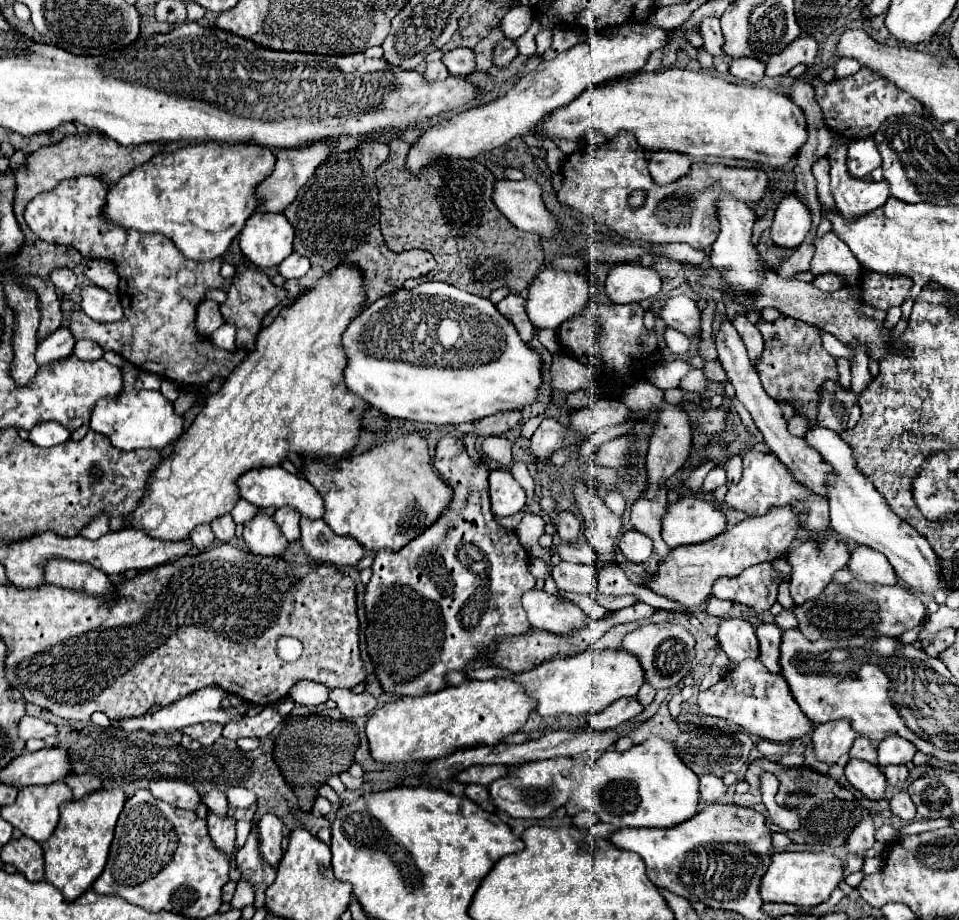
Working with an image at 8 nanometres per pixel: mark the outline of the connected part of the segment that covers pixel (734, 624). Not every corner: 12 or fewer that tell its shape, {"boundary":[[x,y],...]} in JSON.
{"boundary":[[724,620],[718,642],[734,664],[760,658],[756,628]]}

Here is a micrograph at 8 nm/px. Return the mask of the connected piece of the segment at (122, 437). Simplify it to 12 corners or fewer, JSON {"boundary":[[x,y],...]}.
{"boundary":[[124,390],[96,404],[90,428],[120,450],[166,448],[184,416],[154,390]]}

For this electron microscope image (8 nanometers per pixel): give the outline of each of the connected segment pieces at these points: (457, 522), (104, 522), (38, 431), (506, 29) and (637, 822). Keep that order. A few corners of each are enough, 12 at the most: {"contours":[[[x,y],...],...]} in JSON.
{"contours":[[[444,436],[436,526],[376,552],[368,656],[400,698],[532,628],[490,466]],[[100,512],[80,530],[84,538],[100,538],[110,532],[110,512]],[[40,424],[30,430],[36,446],[56,446],[70,440],[70,432],[56,424]],[[528,6],[510,8],[496,26],[506,38],[518,38],[532,24]],[[652,736],[584,768],[572,800],[600,822],[672,828],[698,776]]]}

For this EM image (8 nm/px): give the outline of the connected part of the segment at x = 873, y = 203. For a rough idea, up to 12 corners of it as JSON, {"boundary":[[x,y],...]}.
{"boundary":[[846,146],[828,152],[836,210],[856,222],[884,206],[888,182],[854,180]]}

